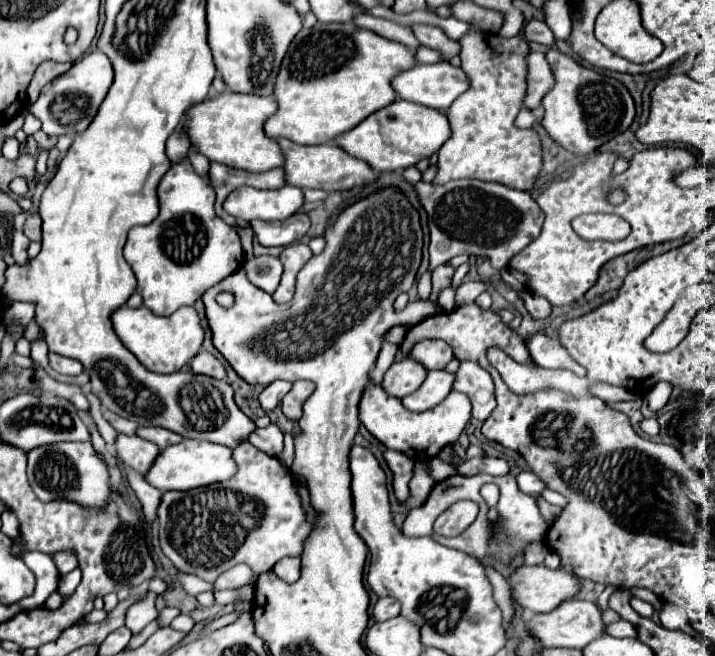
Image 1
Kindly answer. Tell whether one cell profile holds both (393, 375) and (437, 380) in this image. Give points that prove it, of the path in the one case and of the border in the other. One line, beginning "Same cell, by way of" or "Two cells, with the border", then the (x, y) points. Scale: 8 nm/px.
Two cells, with the border (401, 400), (404, 397), (407, 397), (408, 395), (415, 393), (422, 386), (422, 383), (424, 383), (427, 377), (427, 370)

